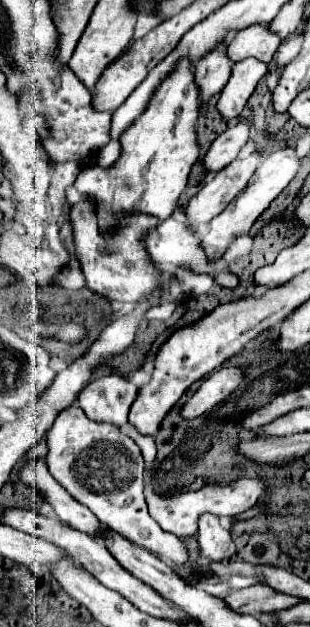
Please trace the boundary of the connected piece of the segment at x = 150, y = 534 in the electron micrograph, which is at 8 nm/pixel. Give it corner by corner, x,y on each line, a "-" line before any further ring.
79,406
65,408
45,434
45,464
51,476
83,506
87,506
105,526
121,532
127,540
147,548
161,560
187,562
187,550
179,538
165,532
149,514
143,494
143,456
137,444
109,422
95,422

